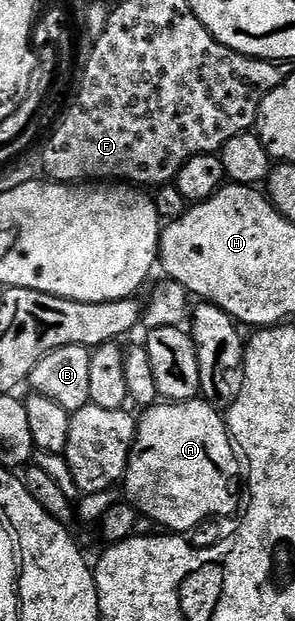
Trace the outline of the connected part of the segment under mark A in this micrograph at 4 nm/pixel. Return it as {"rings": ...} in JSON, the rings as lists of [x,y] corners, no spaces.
{"rings":[[[198,397],[185,403],[158,401],[142,415],[123,478],[127,502],[169,533],[189,533],[208,519],[235,514],[243,463],[222,412]]]}

